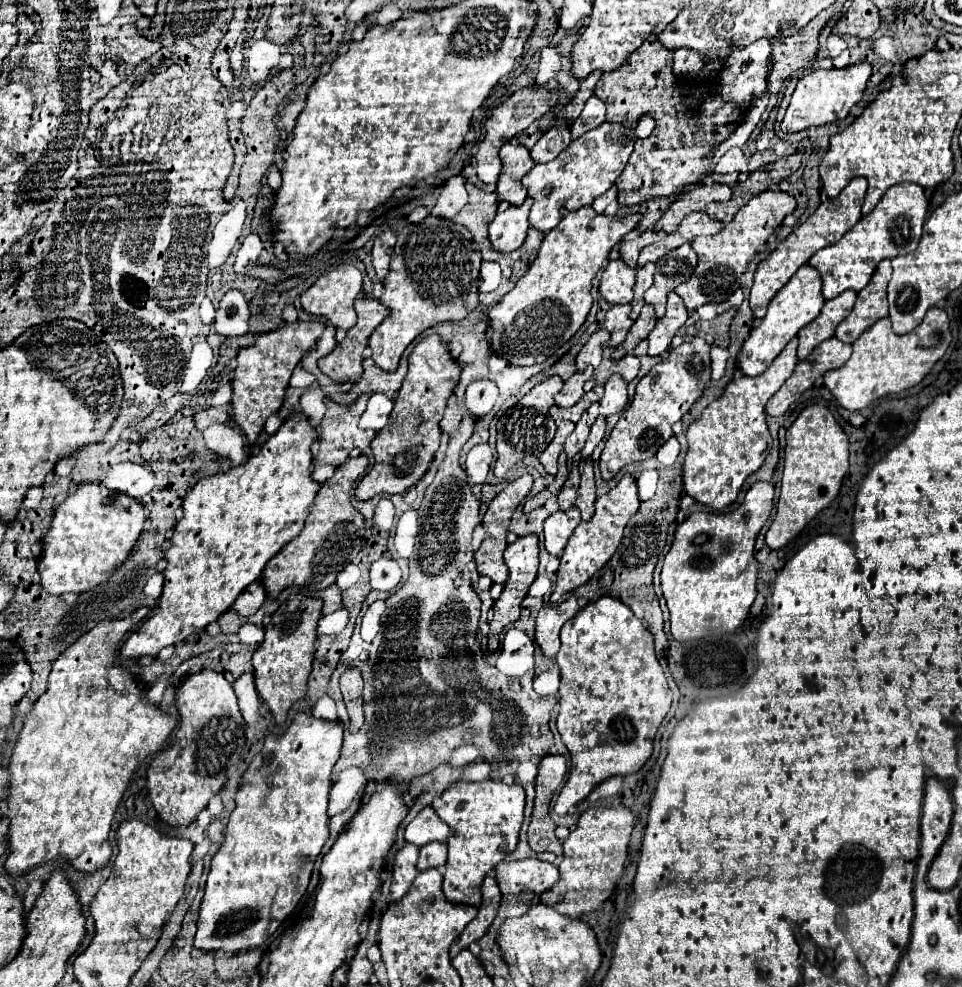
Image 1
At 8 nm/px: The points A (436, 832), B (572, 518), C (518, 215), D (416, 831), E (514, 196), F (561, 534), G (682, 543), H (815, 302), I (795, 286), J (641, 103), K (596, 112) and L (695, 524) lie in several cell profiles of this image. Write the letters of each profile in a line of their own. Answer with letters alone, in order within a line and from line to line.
A D
B F
C
E
G L
H I
J
K

